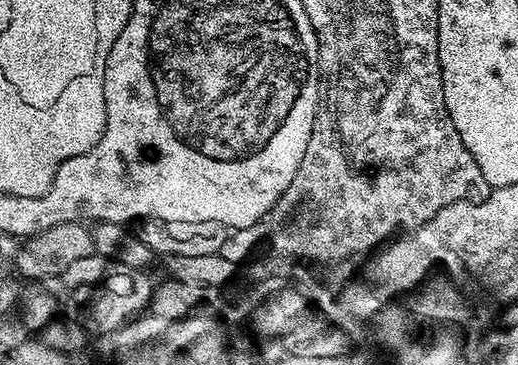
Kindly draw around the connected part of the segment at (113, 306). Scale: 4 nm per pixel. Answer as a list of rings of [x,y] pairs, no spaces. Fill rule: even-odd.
[[[92,254],[68,265],[64,274],[57,276],[45,285],[34,285],[30,292],[20,299],[20,315],[31,332],[38,333],[41,327],[50,323],[54,310],[58,307],[58,294],[71,295],[78,303],[90,303],[82,311],[82,327],[86,331],[122,327],[135,317],[141,316],[150,306],[155,284],[150,283],[145,270],[130,266],[129,262],[118,257]],[[30,327],[31,328],[30,328]],[[97,327],[102,327],[98,328]]]

